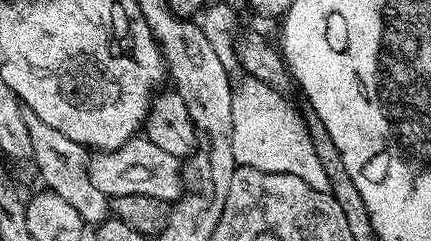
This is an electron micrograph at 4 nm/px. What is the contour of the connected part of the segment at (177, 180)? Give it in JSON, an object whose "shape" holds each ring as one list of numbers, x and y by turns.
{"shape":[[143,135,118,149,94,152,88,162,91,183,95,183,95,187,110,199,119,195,150,195,156,201,172,203,183,195,185,189,180,158,151,143]]}

